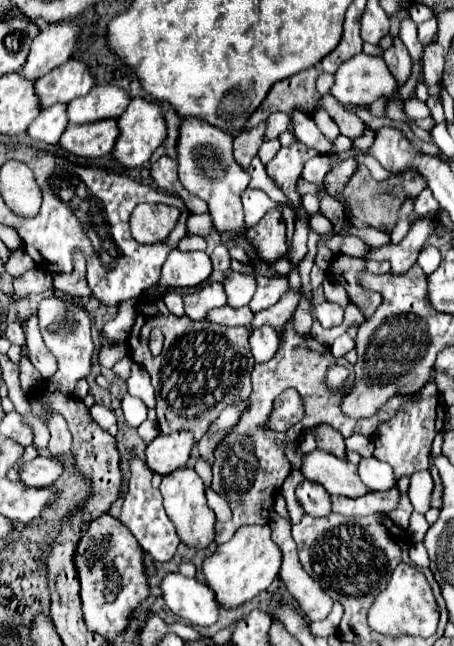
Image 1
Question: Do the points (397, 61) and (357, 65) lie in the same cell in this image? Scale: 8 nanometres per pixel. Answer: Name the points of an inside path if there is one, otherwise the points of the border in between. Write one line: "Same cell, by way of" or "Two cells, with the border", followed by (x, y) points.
Two cells, with the border (382, 57), (400, 86), (406, 84), (410, 79), (413, 65)

